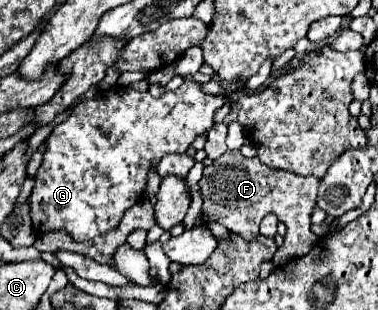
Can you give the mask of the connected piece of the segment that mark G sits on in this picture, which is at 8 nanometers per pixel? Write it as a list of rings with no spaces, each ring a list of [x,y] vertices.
[[[187,80],[177,90],[167,90],[159,98],[153,98],[149,92],[113,86],[109,90],[99,90],[93,98],[81,102],[47,138],[47,152],[31,192],[31,220],[35,232],[45,234],[51,230],[67,230],[73,240],[83,242],[117,228],[125,210],[145,196],[149,164],[157,164],[161,156],[169,152],[185,152],[197,134],[203,134],[213,126],[213,116],[225,102],[225,94],[205,94],[199,82]]]

